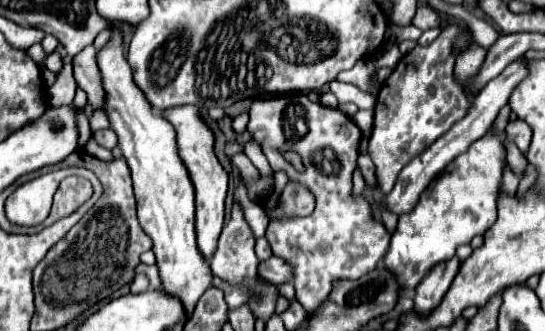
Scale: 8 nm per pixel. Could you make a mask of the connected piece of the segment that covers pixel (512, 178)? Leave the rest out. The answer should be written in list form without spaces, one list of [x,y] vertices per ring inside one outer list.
[[[505,165],[505,169],[503,169],[503,189],[513,193],[517,189],[517,185],[519,185],[519,175],[515,175],[509,165]]]

